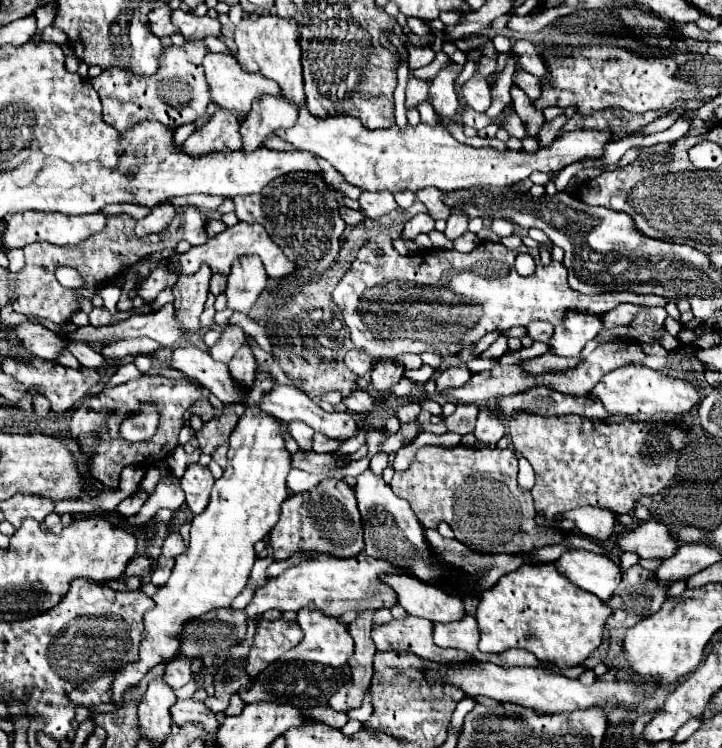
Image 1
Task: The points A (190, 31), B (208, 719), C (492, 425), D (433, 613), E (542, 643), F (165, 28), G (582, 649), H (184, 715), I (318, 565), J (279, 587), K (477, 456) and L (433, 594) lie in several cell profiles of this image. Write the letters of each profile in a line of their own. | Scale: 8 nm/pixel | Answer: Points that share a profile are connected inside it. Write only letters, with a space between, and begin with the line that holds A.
A
B H
C
D L
E G
F
I J
K

